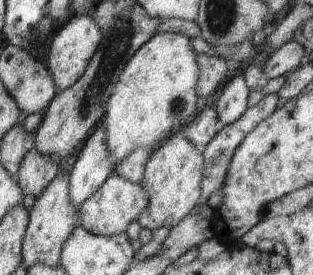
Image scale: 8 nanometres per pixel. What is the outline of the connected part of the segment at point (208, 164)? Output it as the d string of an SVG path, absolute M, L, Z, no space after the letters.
M265 94L264 99L262 99L258 105L254 105L254 107L250 107L247 111L244 111L244 115L242 115L236 123L223 126L219 130L218 135L216 135L216 137L214 137L214 139L206 145L206 151L203 153L204 175L201 181L201 197L198 203L200 207L208 205L208 201L212 194L222 189L222 185L224 185L224 181L226 181L226 175L228 175L228 167L230 167L230 163L232 163L232 157L234 157L236 147L238 147L238 145L246 139L246 135L249 135L250 131L253 131L264 119L273 115L274 111L276 111L276 109L280 106L281 102L282 100L277 94Z

